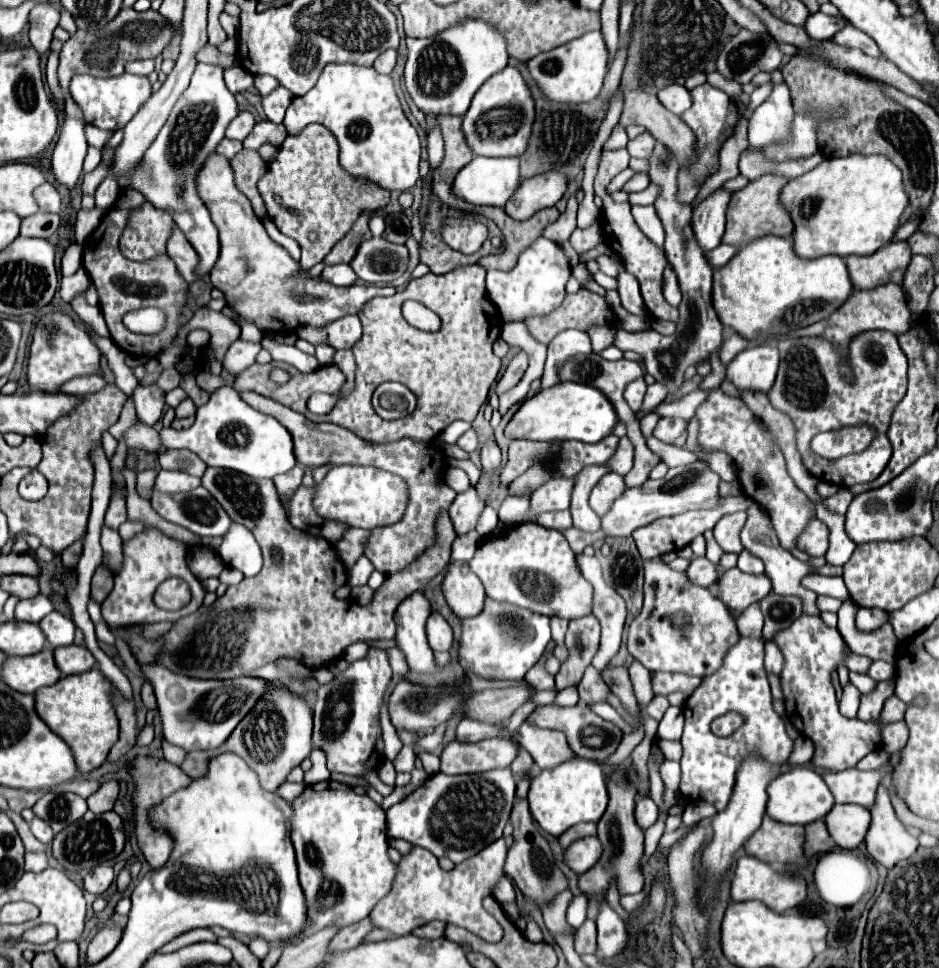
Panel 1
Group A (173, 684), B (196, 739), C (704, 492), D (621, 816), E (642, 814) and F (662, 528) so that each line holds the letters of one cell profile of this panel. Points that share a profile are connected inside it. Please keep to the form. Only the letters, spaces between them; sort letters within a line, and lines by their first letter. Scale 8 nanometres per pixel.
A B
C
D
E
F

